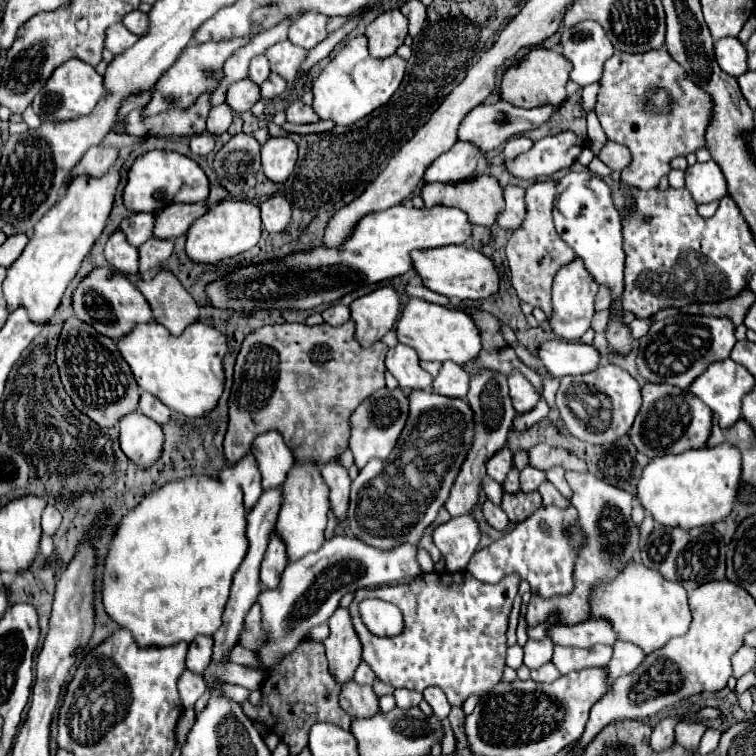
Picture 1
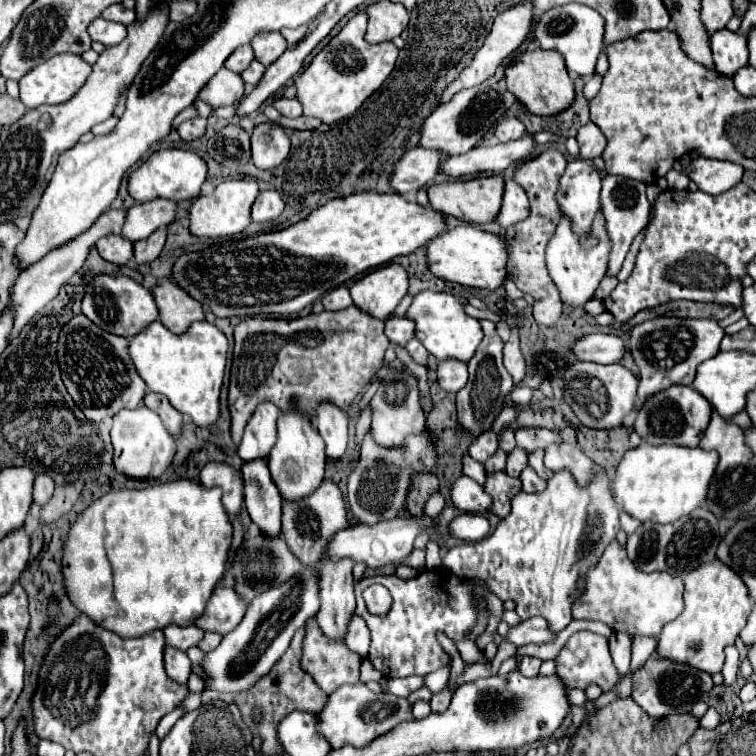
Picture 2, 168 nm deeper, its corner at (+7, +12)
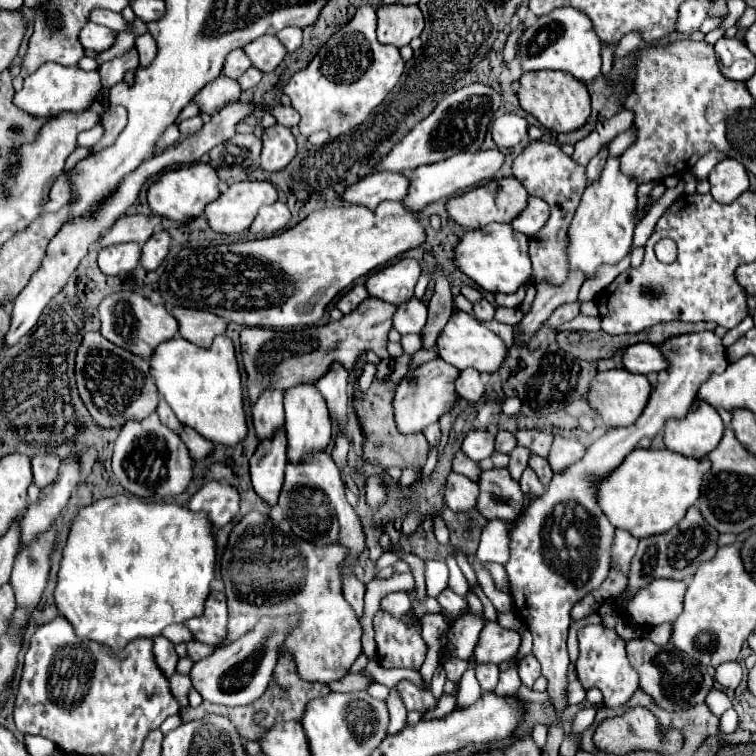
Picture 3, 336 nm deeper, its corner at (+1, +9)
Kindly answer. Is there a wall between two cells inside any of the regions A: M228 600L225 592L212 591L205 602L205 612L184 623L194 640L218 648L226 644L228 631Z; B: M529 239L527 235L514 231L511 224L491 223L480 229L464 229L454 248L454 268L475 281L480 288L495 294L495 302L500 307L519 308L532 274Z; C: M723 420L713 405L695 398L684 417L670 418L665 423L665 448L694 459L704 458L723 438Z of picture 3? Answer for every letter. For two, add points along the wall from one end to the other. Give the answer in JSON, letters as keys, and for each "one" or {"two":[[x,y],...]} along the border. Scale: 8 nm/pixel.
{"A":"one","B":{"two":[[525,285],[521,285],[515,292],[497,292],[495,294]]},"C":"one"}

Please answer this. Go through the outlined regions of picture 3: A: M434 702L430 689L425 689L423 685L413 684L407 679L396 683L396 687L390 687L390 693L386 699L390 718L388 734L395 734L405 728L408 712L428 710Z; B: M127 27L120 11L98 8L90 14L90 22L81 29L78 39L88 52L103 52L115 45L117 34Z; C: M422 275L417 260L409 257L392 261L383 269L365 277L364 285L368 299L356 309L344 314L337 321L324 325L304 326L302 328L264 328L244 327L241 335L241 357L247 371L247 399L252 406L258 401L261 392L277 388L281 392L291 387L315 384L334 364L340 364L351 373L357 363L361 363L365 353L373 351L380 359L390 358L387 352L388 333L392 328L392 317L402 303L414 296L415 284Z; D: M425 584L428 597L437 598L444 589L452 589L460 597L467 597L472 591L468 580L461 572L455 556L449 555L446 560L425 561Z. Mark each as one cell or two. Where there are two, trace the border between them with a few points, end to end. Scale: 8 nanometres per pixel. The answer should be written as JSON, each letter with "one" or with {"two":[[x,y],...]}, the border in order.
{"A":{"two":[[396,687],[395,690],[400,696],[407,712]]},"B":{"two":[[90,22],[106,26],[117,33]]},"C":{"two":[[369,297],[380,298],[396,306]]},"D":{"two":[[446,560],[448,574],[448,587]]}}

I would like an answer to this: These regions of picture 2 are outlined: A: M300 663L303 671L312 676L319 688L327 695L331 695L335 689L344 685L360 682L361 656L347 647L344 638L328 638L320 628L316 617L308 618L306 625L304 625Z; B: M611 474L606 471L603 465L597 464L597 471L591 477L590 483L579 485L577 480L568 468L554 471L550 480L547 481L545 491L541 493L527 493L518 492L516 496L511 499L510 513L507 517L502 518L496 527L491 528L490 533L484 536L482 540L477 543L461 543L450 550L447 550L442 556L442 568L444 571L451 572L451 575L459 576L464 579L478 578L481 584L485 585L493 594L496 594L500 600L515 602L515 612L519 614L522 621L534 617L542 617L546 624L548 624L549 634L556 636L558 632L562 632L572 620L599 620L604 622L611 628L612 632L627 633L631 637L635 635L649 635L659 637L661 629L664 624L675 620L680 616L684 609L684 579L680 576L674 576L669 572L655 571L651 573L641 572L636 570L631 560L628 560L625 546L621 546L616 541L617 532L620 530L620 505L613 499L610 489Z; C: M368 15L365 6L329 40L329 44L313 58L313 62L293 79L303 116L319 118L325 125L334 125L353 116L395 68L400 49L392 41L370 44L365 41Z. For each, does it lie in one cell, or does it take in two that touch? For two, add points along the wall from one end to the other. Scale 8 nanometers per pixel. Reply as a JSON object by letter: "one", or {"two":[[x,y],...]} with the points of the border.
{"A":"one","B":{"two":[[615,541],[605,548],[598,562],[586,574],[585,587],[571,607],[574,618]]},"C":"one"}

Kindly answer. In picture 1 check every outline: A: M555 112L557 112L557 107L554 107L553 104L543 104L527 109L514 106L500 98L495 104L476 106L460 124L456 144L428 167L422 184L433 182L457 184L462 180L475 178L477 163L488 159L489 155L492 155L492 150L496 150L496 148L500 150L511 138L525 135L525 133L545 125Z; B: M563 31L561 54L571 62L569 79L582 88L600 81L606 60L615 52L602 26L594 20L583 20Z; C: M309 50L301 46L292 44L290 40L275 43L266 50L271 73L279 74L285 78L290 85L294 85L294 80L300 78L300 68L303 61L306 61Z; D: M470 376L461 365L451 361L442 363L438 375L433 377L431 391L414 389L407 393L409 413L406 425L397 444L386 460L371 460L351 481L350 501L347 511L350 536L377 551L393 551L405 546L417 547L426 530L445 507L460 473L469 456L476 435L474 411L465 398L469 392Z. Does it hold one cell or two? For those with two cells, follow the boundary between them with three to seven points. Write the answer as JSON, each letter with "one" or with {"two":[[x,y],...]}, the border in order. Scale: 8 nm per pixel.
{"A":{"two":[[458,141],[472,141],[488,155]]},"B":"one","C":"one","D":{"two":[[432,391],[441,395],[462,397],[464,399]]}}

